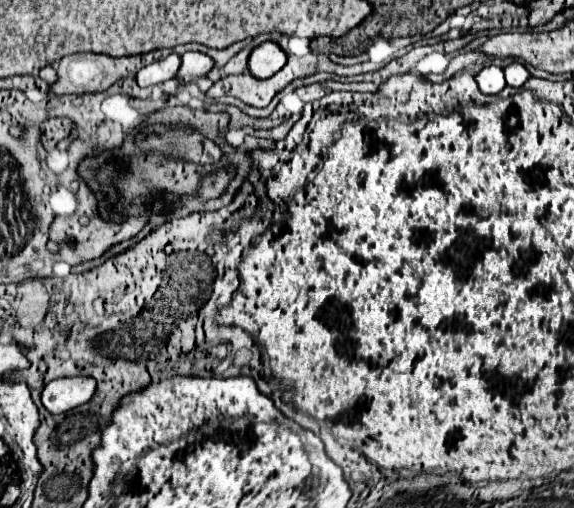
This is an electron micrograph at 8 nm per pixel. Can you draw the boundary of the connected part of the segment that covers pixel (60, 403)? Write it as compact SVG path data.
M60 378L52 380L42 390L42 404L50 414L64 414L92 398L96 390L94 378Z

